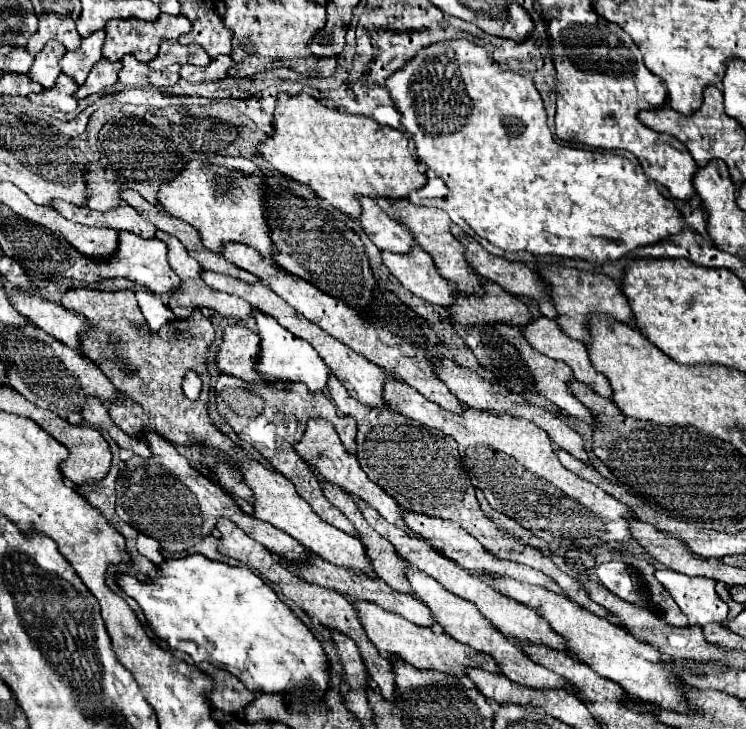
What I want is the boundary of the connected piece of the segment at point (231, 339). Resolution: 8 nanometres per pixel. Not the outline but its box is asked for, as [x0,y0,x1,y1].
[217,322,263,382]

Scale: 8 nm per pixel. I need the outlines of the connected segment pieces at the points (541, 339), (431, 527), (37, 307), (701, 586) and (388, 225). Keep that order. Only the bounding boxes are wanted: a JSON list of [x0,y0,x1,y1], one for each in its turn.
[[523,316,611,398],[403,510,551,584],[7,292,87,352],[657,570,727,626],[357,196,413,254]]

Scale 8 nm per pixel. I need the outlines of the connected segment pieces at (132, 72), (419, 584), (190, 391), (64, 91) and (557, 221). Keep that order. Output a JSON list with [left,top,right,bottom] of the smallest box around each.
[[119,54,179,86],[405,566,569,688],[183,372,201,400],[29,74,77,112],[385,40,685,264]]

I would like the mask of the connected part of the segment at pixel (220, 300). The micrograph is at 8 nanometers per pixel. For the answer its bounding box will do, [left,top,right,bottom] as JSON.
[155,230,251,322]

